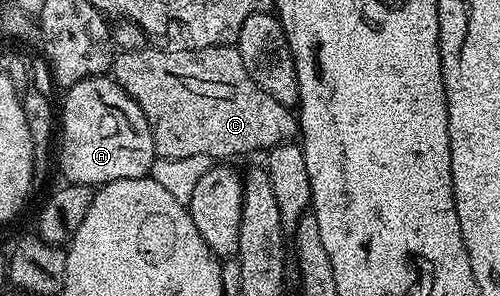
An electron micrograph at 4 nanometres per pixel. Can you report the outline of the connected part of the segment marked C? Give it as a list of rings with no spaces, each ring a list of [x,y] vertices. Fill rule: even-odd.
[[[233,44],[202,50],[121,50],[113,59],[111,77],[143,108],[158,158],[211,156],[214,160],[233,160],[229,158],[252,150],[268,152],[279,144],[294,141],[299,134],[298,115],[255,84]]]

